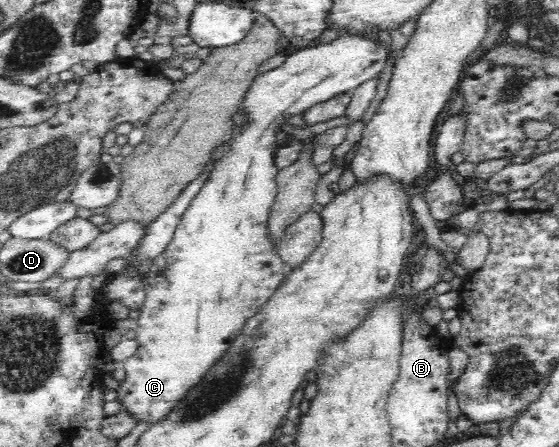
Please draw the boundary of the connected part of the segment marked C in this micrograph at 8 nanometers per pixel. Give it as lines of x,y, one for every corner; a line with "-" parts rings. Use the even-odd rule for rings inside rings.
354,33
351,35
342,34
336,37
336,40
326,42
326,44
318,44
318,46
312,46
312,48
306,47
303,49
294,50
292,54
286,55
284,62
273,68
268,72
259,72
252,81
252,84
248,87
248,90
244,93
244,98
241,100
240,113
246,118
246,124
233,124
229,137
224,139
217,147
212,151
209,156
209,162
207,164
207,177
205,178
204,184
200,187
200,190
196,193
196,196
192,200
192,203
188,205
188,209
182,214
181,220
178,223
178,227
174,232
174,237
169,242
168,247
160,255
153,258
153,264
150,271
145,276
146,286
146,298
142,308
140,308
140,314
137,318
138,326
135,328
137,334
135,340
139,343
139,348
136,356
128,358
122,363
122,367
125,369
126,378
120,382
120,386
116,392
118,394
118,402
120,402
121,408
126,409
134,413
134,417
138,417
138,420
153,423
155,420
160,420
165,414
168,414
173,404
176,404
183,396
184,393
193,384
199,381
199,378
220,358
220,355
224,354
228,350
229,345
232,344
234,338
238,336
240,329
244,326
244,323
252,318
259,310
262,305
272,296
272,293
280,287
280,284
286,278
285,263
276,253
275,248
268,239
268,218
272,204
275,202
275,196
277,195
277,182
276,176
280,172
281,168
276,165
276,140
278,140
278,134
282,132
282,128
286,124
290,124
288,120
294,118
294,116
303,116
304,112
315,107
317,104
328,102
340,94
344,94
348,91
354,91
356,88
362,86
365,82
377,78
378,74
384,70
386,62
388,62
388,56
392,52
392,47
388,46
386,42
382,42
375,35
360,35
360,33

